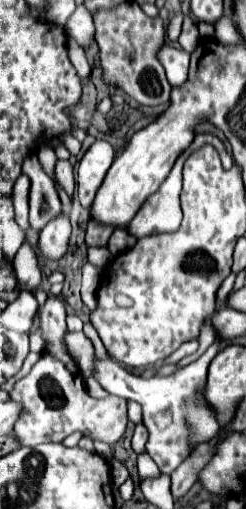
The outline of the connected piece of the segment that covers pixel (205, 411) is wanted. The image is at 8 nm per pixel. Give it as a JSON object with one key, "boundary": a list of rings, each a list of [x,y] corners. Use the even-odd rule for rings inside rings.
{"boundary":[[[221,338],[207,348],[207,352],[193,364],[173,372],[171,376],[153,376],[141,378],[115,362],[115,360],[99,360],[95,358],[95,380],[113,396],[121,396],[125,400],[135,400],[143,406],[143,424],[149,430],[147,440],[147,454],[155,460],[163,474],[173,474],[177,466],[189,456],[189,452],[203,442],[209,442],[221,430],[217,422],[217,412],[211,408],[209,400],[205,398],[207,386],[207,368],[215,354],[221,348]]]}

